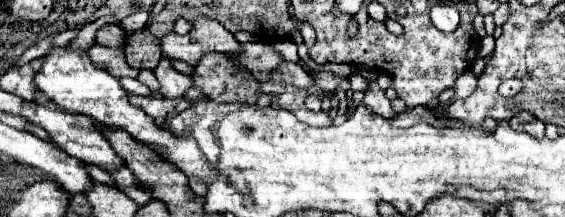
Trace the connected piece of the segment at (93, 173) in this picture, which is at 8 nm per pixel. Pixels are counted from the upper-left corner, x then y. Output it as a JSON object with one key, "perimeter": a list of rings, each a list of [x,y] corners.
{"perimeter":[[[82,162],[83,166],[87,168],[89,171],[90,176],[97,182],[103,183],[104,185],[111,185],[115,186],[115,181],[111,177],[111,174],[104,169],[101,169],[98,166],[87,164]]]}

